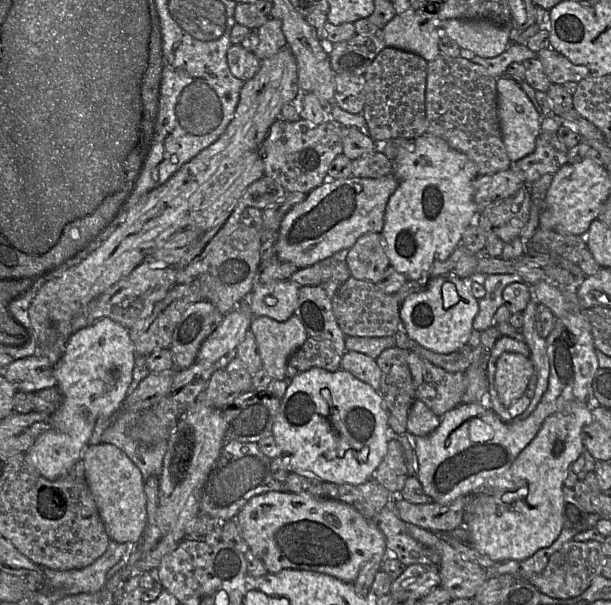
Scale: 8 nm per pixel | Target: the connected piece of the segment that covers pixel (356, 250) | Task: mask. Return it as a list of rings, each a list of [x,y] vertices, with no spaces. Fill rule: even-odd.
[[[367,233],[361,236],[347,250],[346,264],[352,277],[377,284],[390,261],[383,249],[381,233]]]

